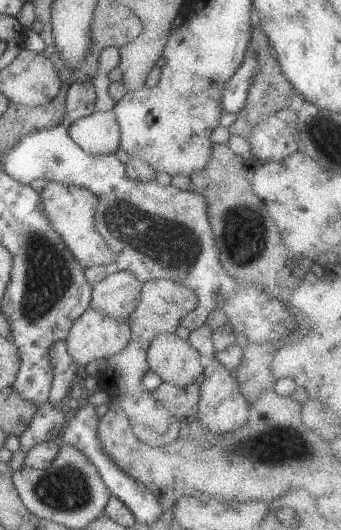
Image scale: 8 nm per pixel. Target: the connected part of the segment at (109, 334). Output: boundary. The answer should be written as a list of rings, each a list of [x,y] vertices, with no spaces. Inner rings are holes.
[[[87,310],[74,320],[64,338],[67,352],[82,370],[92,360],[117,354],[131,340],[128,320],[113,320],[99,310]]]

